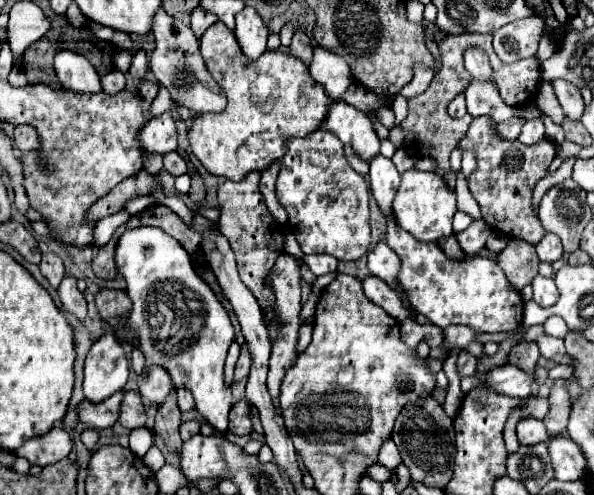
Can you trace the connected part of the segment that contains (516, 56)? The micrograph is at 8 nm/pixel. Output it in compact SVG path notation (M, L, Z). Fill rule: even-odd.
M540 17L512 21L494 31L494 51L504 63L534 57L542 31L544 23Z

